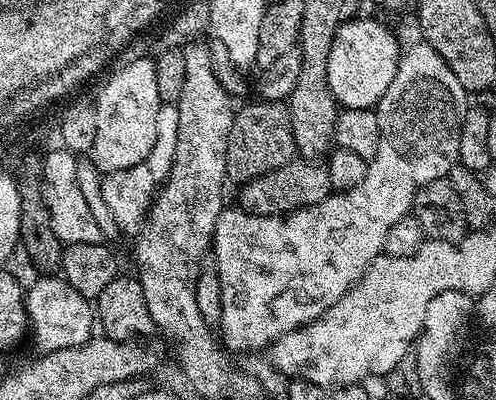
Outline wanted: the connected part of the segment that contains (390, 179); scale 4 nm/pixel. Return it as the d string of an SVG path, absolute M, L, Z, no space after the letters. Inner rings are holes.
M417 44L399 56L396 75L392 75L388 91L378 100L380 151L368 162L368 175L364 175L357 187L343 193L331 192L319 205L297 209L283 217L256 215L241 207L223 208L216 223L212 256L218 260L222 288L220 341L227 350L239 349L242 353L263 350L280 339L280 335L324 315L324 311L339 301L387 248L388 231L413 210L418 189L441 177L449 178L454 165L458 164L460 127L464 127L468 94L460 87L460 79L452 75L452 67L448 67L437 51L428 44Z

